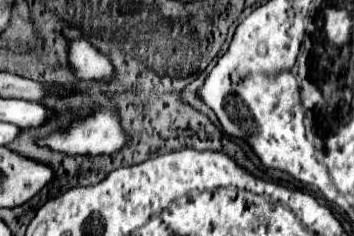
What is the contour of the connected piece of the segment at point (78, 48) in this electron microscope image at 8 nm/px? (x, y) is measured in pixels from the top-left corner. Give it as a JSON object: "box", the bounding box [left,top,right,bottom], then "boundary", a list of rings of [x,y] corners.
{"box":[70,40,112,80],"boundary":[[[78,40],[70,44],[70,60],[76,68],[76,76],[90,80],[90,78],[106,78],[112,76],[112,66],[108,58],[104,58],[98,50],[92,50],[88,42]]]}

